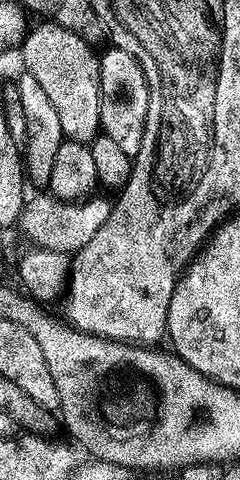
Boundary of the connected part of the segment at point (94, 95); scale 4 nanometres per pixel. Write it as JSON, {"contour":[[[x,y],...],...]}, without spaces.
{"contour":[[[42,21],[41,24],[32,32],[25,36],[22,44],[24,51],[23,70],[38,85],[42,85],[42,90],[46,92],[46,97],[54,101],[54,110],[58,113],[58,122],[62,124],[62,133],[65,140],[73,143],[91,144],[100,130],[100,55],[95,51],[93,44],[82,41],[70,29],[62,29],[62,25],[51,21]]]}

